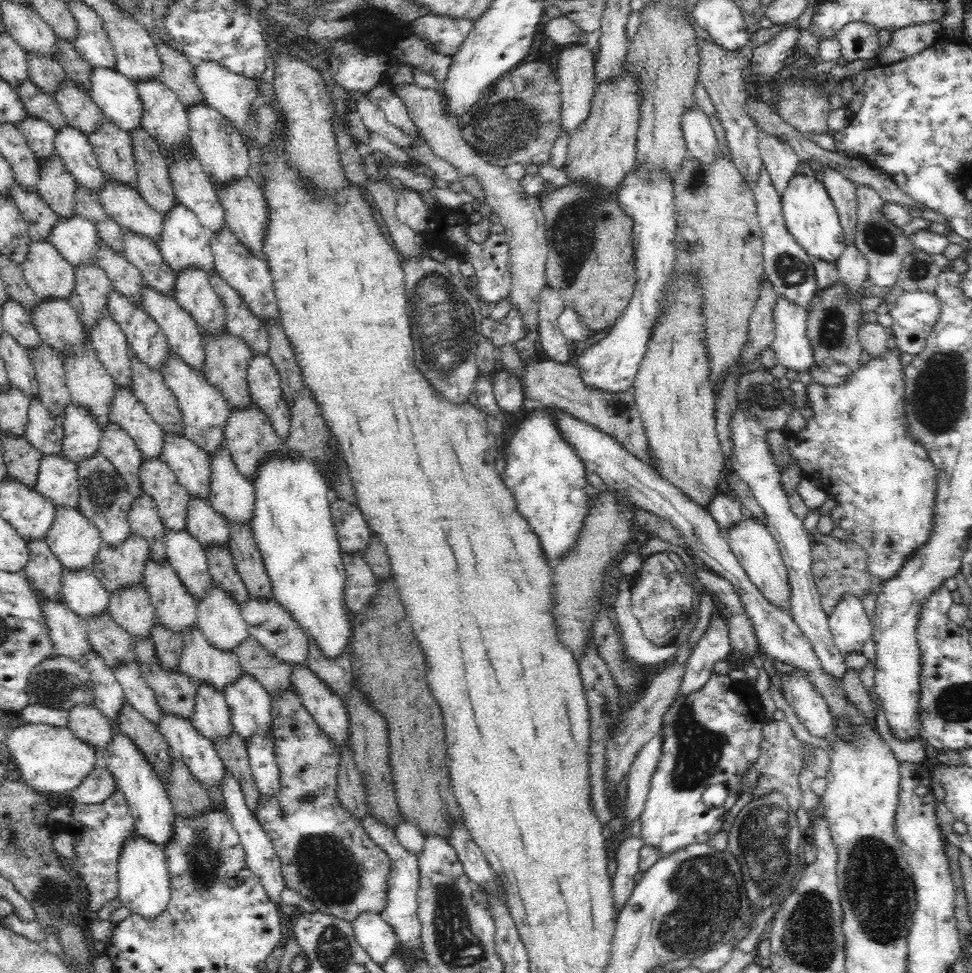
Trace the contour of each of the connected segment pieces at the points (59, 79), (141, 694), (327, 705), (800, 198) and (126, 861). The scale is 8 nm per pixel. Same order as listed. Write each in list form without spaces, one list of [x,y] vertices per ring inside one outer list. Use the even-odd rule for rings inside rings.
[[[30,52],[26,56],[29,80],[32,80],[45,94],[56,96],[60,84],[66,82],[67,76],[63,67],[51,56],[41,56]]]
[[[126,662],[114,668],[117,681],[123,688],[125,698],[132,703],[132,707],[144,715],[144,718],[152,723],[159,723],[162,716],[160,703],[158,703],[155,692],[149,688],[142,678],[141,669],[137,662]]]
[[[307,665],[292,666],[291,685],[314,721],[341,752],[341,748],[349,740],[348,711],[342,699]]]
[[[813,164],[811,167],[813,171],[810,169],[810,174],[804,172],[800,176],[795,175],[788,184],[781,198],[783,217],[792,239],[796,239],[798,246],[804,248],[813,261],[835,263],[844,252],[846,235],[840,224],[834,201],[830,198],[822,180],[817,179],[820,175],[814,176],[814,170],[818,170],[817,174],[820,174],[819,167]]]
[[[134,829],[123,842],[118,857],[117,871],[119,880],[118,897],[121,906],[140,915],[142,920],[156,918],[168,904],[171,897],[170,875],[162,846],[142,837]]]

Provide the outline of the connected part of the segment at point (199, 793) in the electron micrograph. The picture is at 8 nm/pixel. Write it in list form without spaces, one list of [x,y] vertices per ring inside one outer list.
[[[172,754],[169,760],[169,771],[162,781],[175,814],[182,817],[201,815],[212,804],[208,790],[182,761]]]

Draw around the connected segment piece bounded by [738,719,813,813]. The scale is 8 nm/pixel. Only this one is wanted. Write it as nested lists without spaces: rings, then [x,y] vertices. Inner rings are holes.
[[[774,719],[770,724],[764,724],[762,726],[762,742],[760,742],[760,758],[744,774],[742,786],[740,786],[740,792],[738,792],[739,798],[748,789],[753,790],[752,800],[762,798],[762,796],[766,796],[765,794],[776,789],[776,791],[780,791],[785,795],[790,811],[796,813],[803,799],[800,784],[798,783],[798,775],[802,772],[802,769],[806,769],[804,759],[812,753],[812,749],[806,749],[806,747],[803,747],[802,741],[794,737],[794,731],[784,719]]]

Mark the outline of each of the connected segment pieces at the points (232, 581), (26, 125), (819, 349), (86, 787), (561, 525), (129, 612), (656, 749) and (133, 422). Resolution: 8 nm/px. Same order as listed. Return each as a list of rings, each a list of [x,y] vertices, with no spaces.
[[[229,548],[212,549],[206,552],[207,564],[213,581],[217,582],[219,588],[230,594],[237,600],[238,606],[249,598],[248,590],[245,588],[242,577],[238,575],[236,566]]]
[[[26,114],[20,129],[37,159],[48,158],[55,153],[54,139],[57,132],[46,120]]]
[[[834,283],[828,288],[816,291],[807,304],[807,338],[814,349],[814,362],[809,372],[814,383],[824,386],[838,386],[845,383],[861,365],[862,345],[859,343],[859,329],[862,324],[860,299],[852,299],[846,293],[844,283]]]
[[[94,767],[90,774],[69,793],[74,803],[92,806],[110,799],[115,794],[116,788],[116,779],[110,769]]]
[[[544,406],[525,415],[522,422],[518,424],[518,430],[512,435],[512,439],[502,448],[501,457],[504,464],[501,467],[501,475],[506,487],[514,493],[518,511],[540,540],[547,560],[551,565],[555,565],[575,546],[588,514],[591,495],[585,489],[587,470],[584,461],[580,459],[580,455],[572,445],[562,437],[550,412],[552,409]]]
[[[144,585],[114,590],[110,596],[108,611],[112,619],[128,631],[132,638],[151,636],[156,613]]]
[[[658,732],[652,740],[649,740],[640,749],[627,772],[626,802],[624,802],[622,817],[627,818],[630,823],[641,816],[644,806],[646,806],[651,774],[660,762],[662,739],[661,732]]]
[[[115,385],[108,418],[128,431],[136,446],[142,451],[143,457],[161,458],[164,429],[150,417],[146,407],[140,404],[138,397],[132,392],[132,386]]]

